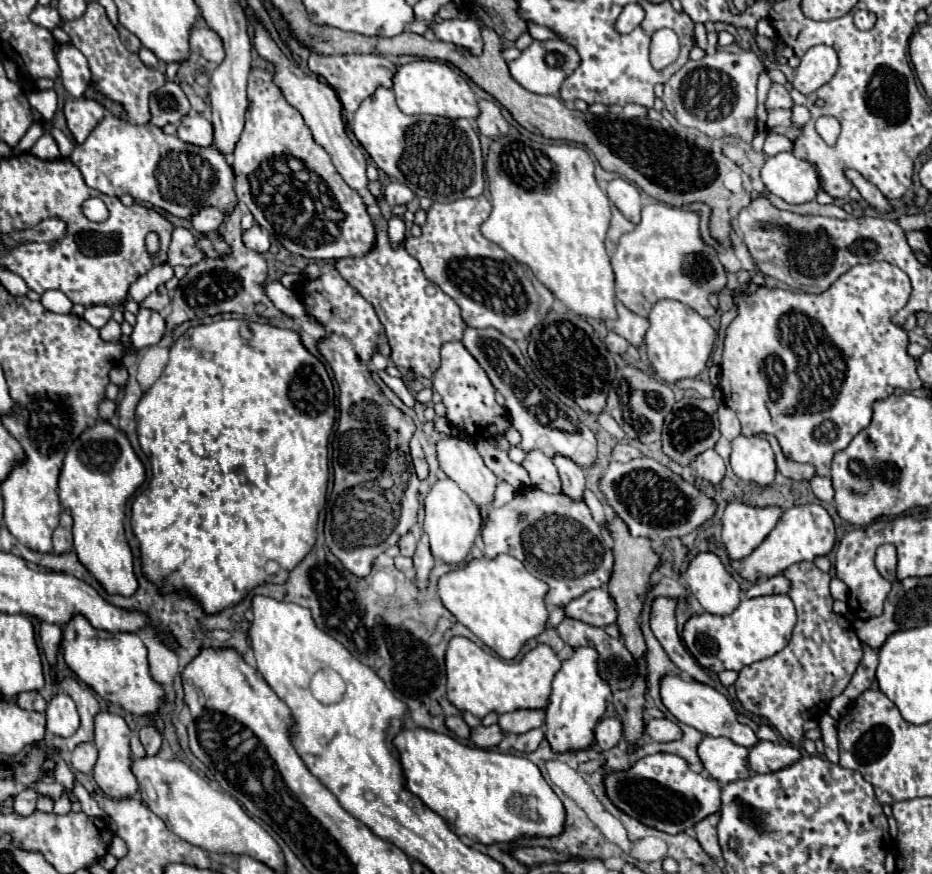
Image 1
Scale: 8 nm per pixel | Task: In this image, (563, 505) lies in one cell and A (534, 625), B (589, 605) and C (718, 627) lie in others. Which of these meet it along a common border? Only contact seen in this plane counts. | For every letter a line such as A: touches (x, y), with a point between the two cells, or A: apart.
A: touches (525, 568)
B: touches (583, 593)
C: apart

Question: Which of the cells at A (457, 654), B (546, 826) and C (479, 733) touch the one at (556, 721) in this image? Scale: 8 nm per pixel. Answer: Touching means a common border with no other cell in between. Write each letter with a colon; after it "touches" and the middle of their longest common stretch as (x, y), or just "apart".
A: touches (551, 684)
B: apart
C: apart

